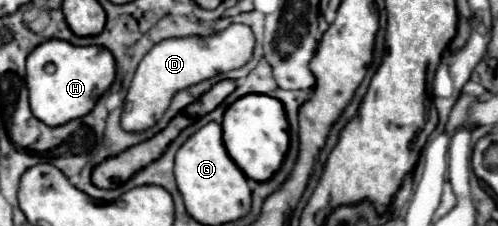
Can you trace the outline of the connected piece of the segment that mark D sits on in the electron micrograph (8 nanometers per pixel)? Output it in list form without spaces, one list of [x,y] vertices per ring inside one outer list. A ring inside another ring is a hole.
[[[229,24],[225,30],[211,36],[187,36],[179,40],[161,40],[143,56],[139,62],[133,82],[129,86],[125,108],[121,114],[121,126],[127,132],[141,132],[151,128],[169,108],[171,98],[193,84],[199,84],[207,78],[213,78],[221,72],[241,68],[251,60],[255,46],[255,36],[245,24]]]

